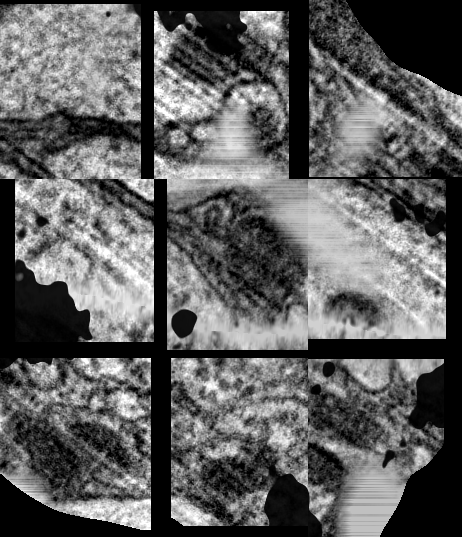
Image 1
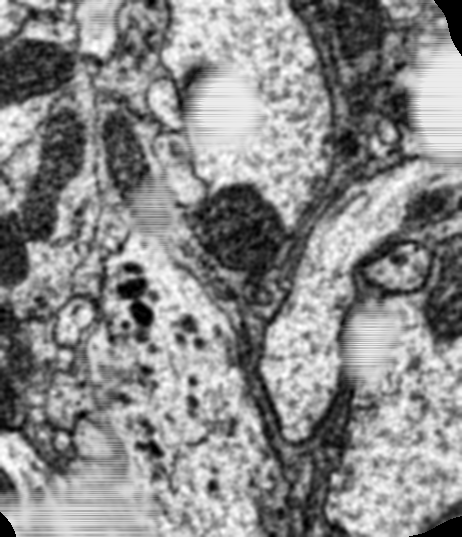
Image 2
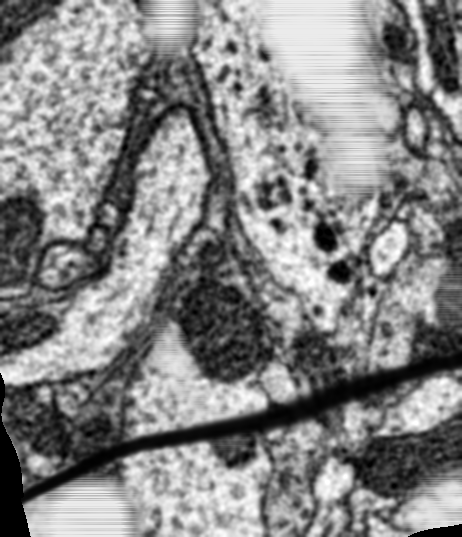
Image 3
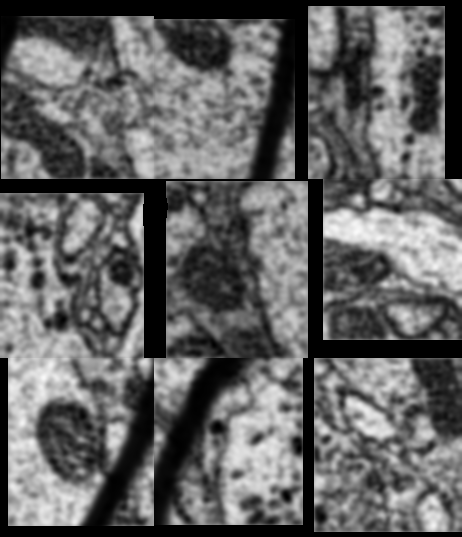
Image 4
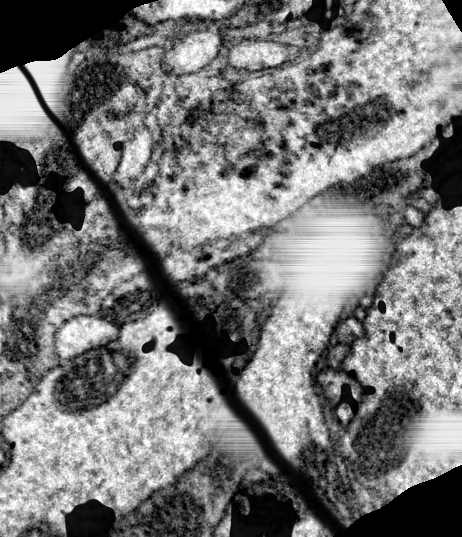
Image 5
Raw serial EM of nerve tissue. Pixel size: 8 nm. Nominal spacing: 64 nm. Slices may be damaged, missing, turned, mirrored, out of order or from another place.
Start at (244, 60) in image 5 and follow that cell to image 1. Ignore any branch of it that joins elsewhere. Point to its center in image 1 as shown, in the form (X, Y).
(42, 368)

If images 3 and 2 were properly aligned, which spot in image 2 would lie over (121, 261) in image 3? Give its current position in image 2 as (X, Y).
(345, 278)

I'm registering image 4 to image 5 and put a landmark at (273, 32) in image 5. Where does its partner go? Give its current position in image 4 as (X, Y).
(93, 254)

